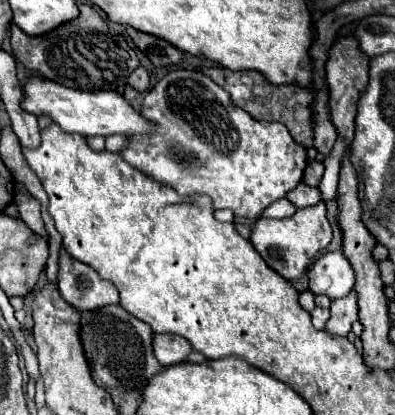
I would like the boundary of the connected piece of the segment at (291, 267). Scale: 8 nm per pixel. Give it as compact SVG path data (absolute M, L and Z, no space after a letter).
M319 202L315 206L299 208L289 218L259 218L253 224L251 232L251 244L255 250L263 256L263 260L285 280L297 280L301 278L301 272L307 272L313 258L317 258L331 242L331 224L327 220L325 204Z

